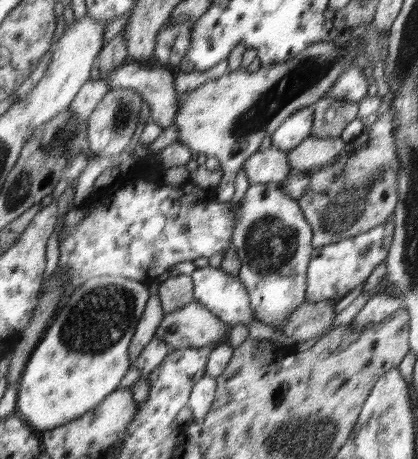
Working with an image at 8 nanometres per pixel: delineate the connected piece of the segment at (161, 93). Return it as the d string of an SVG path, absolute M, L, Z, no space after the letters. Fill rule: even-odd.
M128 60L107 73L103 80L110 90L129 87L136 94L140 94L150 108L150 121L166 128L173 122L179 106L173 74L171 68L163 65L156 64L150 69L144 69L136 61Z

